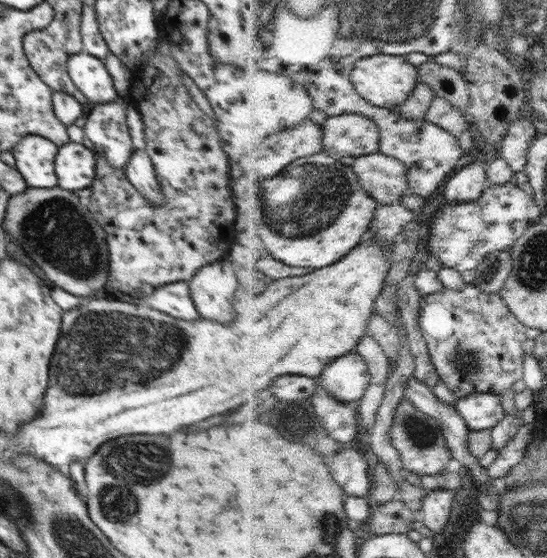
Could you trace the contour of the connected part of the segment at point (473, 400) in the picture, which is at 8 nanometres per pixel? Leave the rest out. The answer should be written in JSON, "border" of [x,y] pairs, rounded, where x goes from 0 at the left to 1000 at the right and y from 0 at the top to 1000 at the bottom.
{"border":[[[872,704],[841,713],[837,733],[863,771],[903,769],[925,747],[916,708],[905,704]]]}

